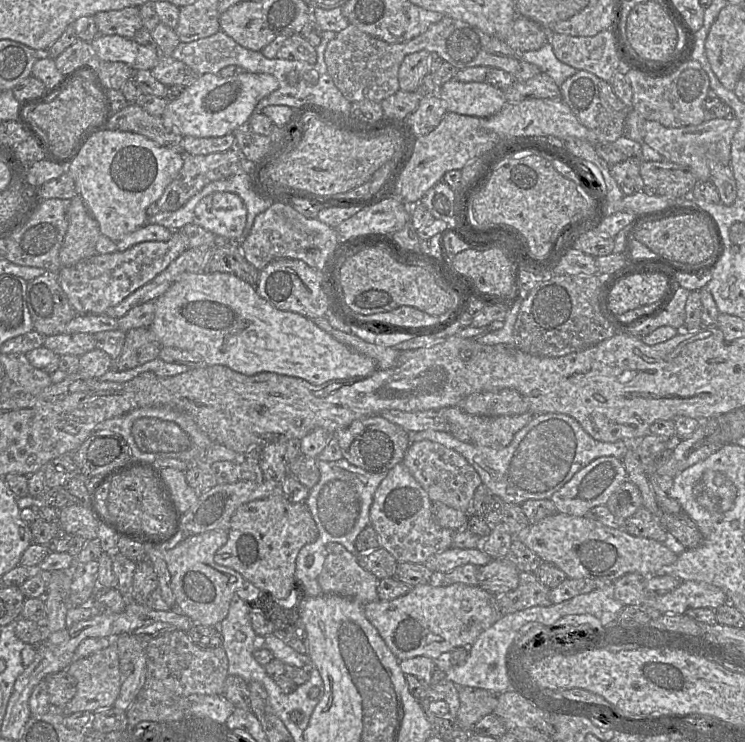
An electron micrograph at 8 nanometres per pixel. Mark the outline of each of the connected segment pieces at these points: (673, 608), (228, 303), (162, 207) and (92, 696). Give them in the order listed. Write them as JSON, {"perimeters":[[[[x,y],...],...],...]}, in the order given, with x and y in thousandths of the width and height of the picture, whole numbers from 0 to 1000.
{"perimeters":[[[[914,783],[903,796],[883,805],[868,805],[868,822],[887,827],[919,827],[923,821],[961,822],[976,811],[974,801],[964,791],[946,784]]],[[[247,368],[208,406],[207,431],[199,441],[217,468],[234,468],[267,478],[274,492],[301,492],[338,507],[352,501],[408,511],[420,519],[442,513],[489,509],[506,495],[503,487],[452,460],[404,423],[372,416],[349,399],[342,385],[314,369]]],[[[311,198],[301,205],[278,209],[247,209],[247,220],[239,237],[221,253],[217,264],[197,280],[199,294],[215,287],[230,286],[243,280],[250,272],[268,259],[277,249],[293,243],[302,243],[321,230],[322,205]]],[[[153,863],[140,875],[130,877],[117,885],[101,887],[89,902],[103,918],[101,938],[78,958],[86,965],[101,960],[129,960],[150,953],[158,941],[162,926],[162,907],[160,902],[160,884]]]]}

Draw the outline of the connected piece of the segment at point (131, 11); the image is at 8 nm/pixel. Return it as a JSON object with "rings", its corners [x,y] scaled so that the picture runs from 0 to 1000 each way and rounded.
{"rings":[[[187,9],[132,16],[123,23],[132,38],[132,47],[158,47],[177,53],[192,36]]]}

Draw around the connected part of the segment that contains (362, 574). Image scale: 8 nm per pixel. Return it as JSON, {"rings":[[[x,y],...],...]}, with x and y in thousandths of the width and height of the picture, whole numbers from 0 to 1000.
{"rings":[[[442,732],[438,739],[440,748],[435,756],[434,770],[426,775],[434,801],[455,802],[485,815],[509,809],[506,792],[510,782],[481,760],[479,747],[468,744],[456,732]]]}

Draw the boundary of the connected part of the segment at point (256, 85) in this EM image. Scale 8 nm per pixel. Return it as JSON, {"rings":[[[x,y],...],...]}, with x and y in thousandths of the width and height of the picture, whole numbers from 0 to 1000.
{"rings":[[[330,96],[310,104],[297,104],[283,98],[272,100],[251,116],[242,129],[226,137],[216,159],[224,173],[238,177],[244,183],[297,185],[332,170],[345,139],[370,120],[373,120],[373,109],[364,100]]]}

